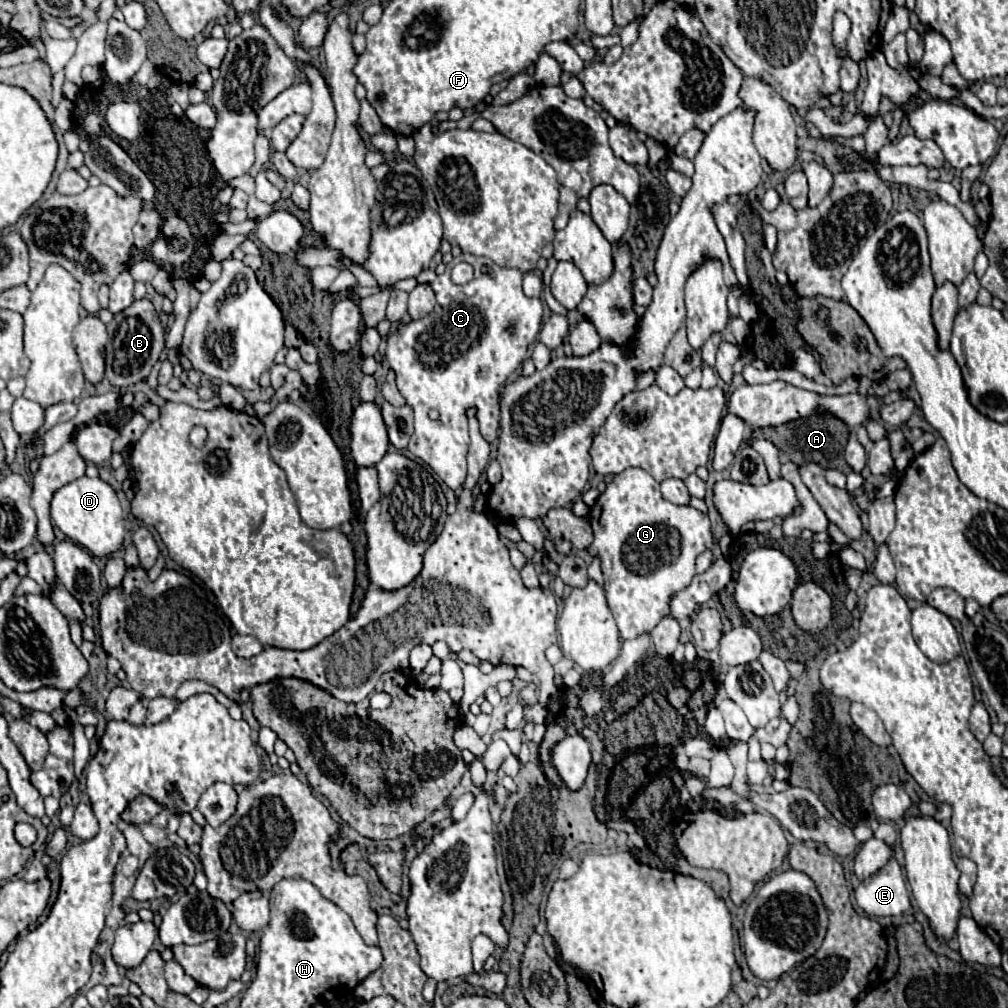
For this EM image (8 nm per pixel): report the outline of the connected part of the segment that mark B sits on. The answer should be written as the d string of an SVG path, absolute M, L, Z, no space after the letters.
M134 300L134 304L108 324L108 344L106 344L106 378L116 388L130 388L148 378L152 366L156 364L164 348L164 328L150 300Z

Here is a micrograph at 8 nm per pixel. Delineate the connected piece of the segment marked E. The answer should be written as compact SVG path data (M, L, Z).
M894 858L874 876L862 880L854 896L868 916L896 916L910 908L902 868Z

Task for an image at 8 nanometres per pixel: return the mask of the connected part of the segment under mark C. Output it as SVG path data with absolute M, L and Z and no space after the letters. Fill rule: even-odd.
M462 254L454 258L446 272L440 274L434 282L436 302L434 310L420 320L412 320L408 324L398 324L388 334L386 346L386 360L390 368L396 372L396 384L400 394L406 398L406 404L414 410L414 434L410 438L408 450L426 462L444 482L448 488L456 490L466 478L466 450L468 450L468 418L466 408L478 408L478 422L480 432L486 442L494 442L498 438L498 392L506 384L508 376L524 362L528 346L536 340L536 334L542 324L542 302L540 298L528 298L522 292L522 272L516 268L502 268L494 264L490 258ZM458 262L468 262L474 266L474 278L464 284L456 286L450 280L450 270ZM512 324L516 330L510 334L506 328ZM438 410L440 418L430 420L428 412Z

